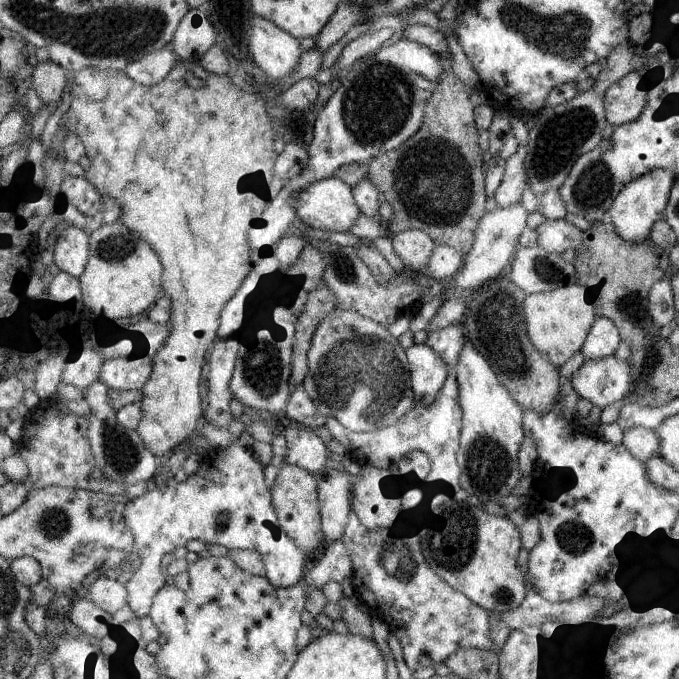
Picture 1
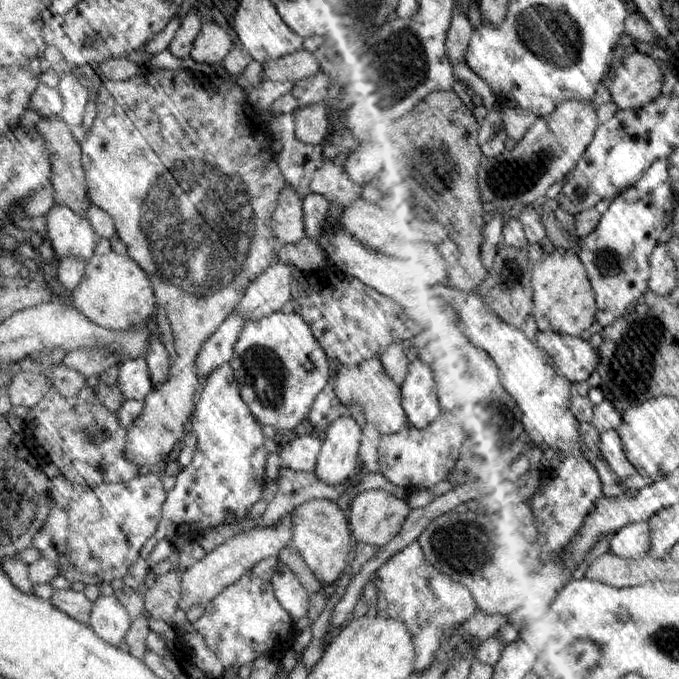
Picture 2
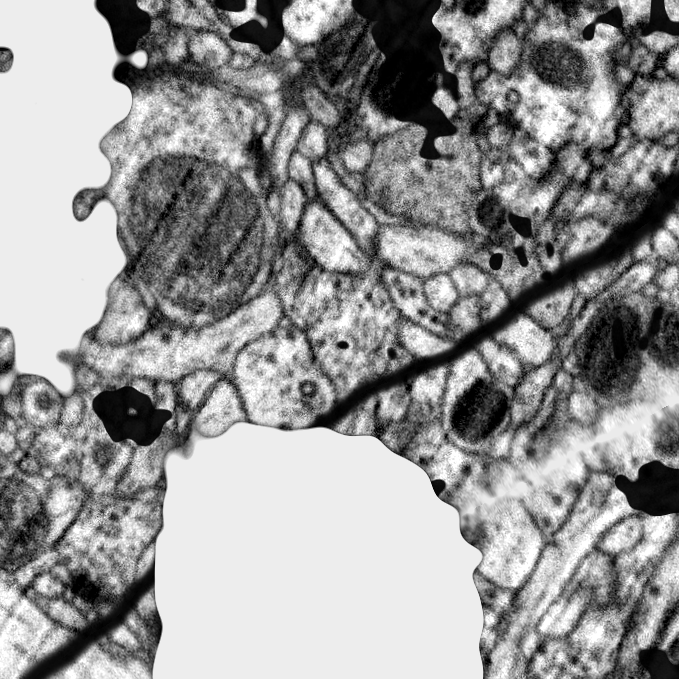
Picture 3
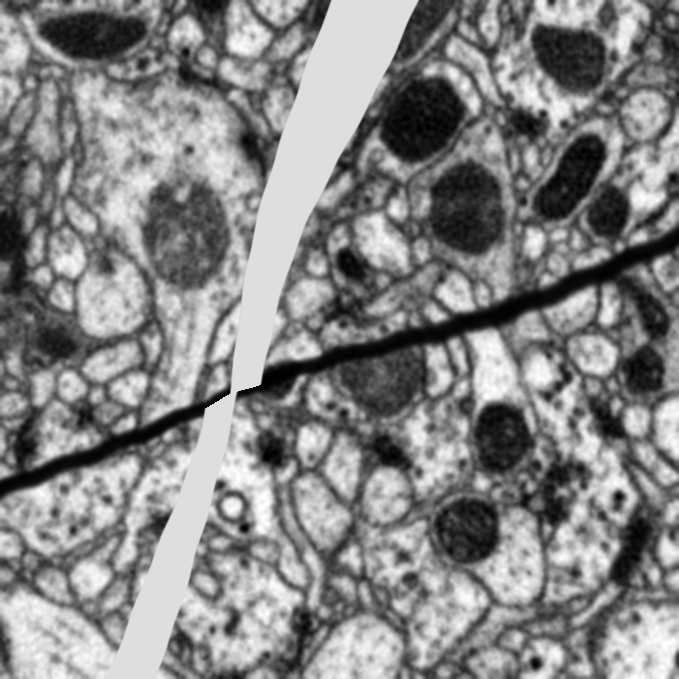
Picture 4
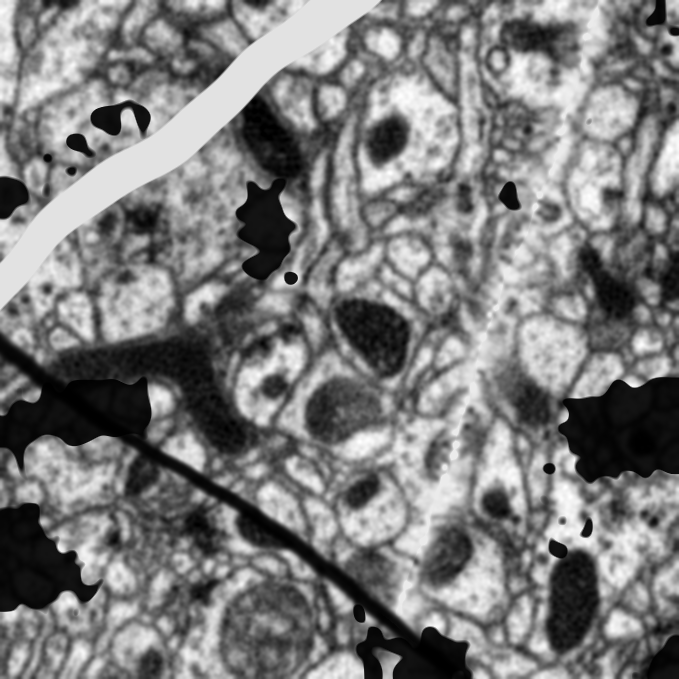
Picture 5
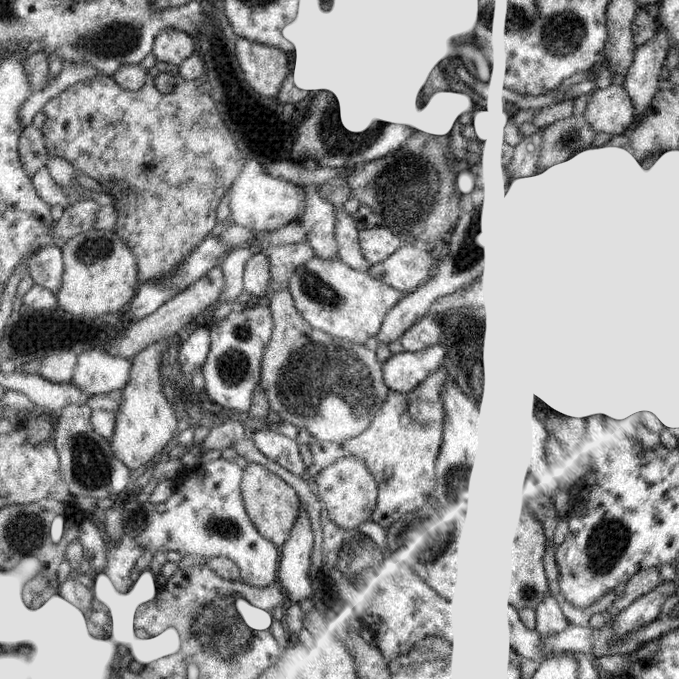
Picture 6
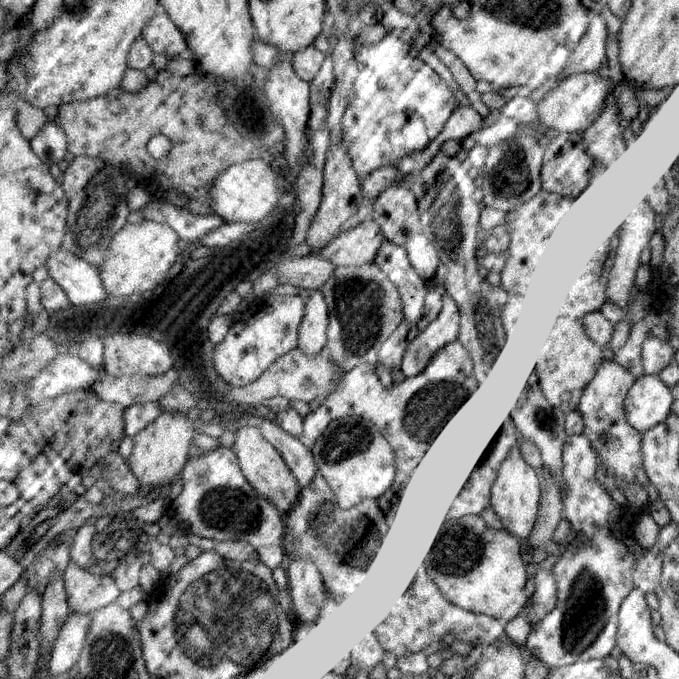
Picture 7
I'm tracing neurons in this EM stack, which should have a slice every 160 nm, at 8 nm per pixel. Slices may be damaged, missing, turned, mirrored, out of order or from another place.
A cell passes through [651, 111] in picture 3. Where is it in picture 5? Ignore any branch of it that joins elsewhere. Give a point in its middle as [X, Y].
[613, 112]

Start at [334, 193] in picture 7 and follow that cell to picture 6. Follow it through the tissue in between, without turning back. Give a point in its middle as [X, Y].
[333, 386]

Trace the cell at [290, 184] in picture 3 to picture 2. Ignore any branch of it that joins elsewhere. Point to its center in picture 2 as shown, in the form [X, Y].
[289, 220]

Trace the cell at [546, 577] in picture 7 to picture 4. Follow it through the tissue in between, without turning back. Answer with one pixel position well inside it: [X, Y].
[545, 658]

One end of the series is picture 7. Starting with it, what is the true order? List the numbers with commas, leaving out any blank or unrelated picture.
7, 5, 6, 1, 4, 2, 3

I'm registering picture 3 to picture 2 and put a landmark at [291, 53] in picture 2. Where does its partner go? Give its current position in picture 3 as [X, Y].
[289, 59]

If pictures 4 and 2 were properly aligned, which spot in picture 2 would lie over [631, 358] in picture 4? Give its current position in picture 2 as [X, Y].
[623, 366]

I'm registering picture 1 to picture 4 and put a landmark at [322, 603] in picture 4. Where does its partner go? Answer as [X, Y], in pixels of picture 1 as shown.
[313, 611]

